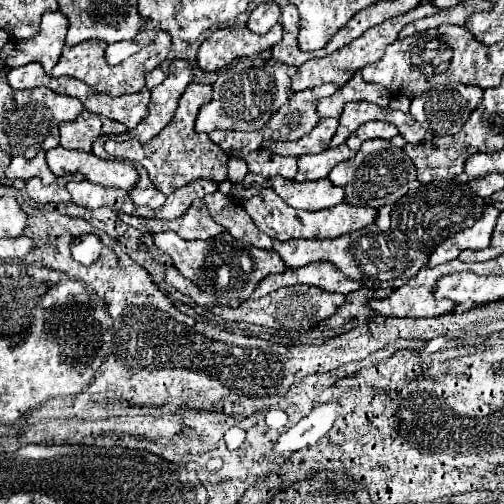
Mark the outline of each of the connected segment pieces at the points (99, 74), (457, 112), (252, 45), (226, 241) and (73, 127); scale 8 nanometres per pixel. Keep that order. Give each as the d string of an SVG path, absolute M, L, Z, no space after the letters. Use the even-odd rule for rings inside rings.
M158 32L156 38L146 46L142 48L140 52L136 52L134 56L130 56L128 60L124 60L122 64L118 66L108 66L106 60L104 60L104 50L106 50L106 42L100 42L100 40L86 40L74 48L70 46L64 46L62 50L62 56L60 56L60 62L54 66L52 70L52 76L60 78L60 76L70 76L70 78L78 78L86 84L90 84L92 88L98 88L98 92L106 92L110 96L122 96L122 94L134 94L134 92L140 92L144 88L144 76L148 72L152 72L154 68L158 68L170 54L170 46L172 46L172 40L170 40L170 34L168 32Z
M466 84L434 86L434 90L426 90L424 94L420 94L418 98L412 100L412 116L424 130L432 132L432 136L456 134L456 132L460 132L460 128L464 126L468 116L474 112L474 108L482 100L482 96L484 96L484 92L478 86L466 86Z
M234 24L232 28L222 28L212 32L200 46L198 66L206 72L224 68L236 58L248 58L270 50L282 38L282 26L276 24L268 34L258 36L246 28L246 24Z
M162 232L154 234L156 246L166 252L172 260L178 272L186 278L190 278L198 288L202 288L208 294L218 294L220 298L228 300L248 300L258 286L258 282L274 272L284 272L286 264L280 258L278 252L270 254L268 250L256 248L256 246L246 246L240 240L234 240L228 232L222 236L214 236L210 240L182 240L176 232Z
M82 110L76 120L60 126L60 146L68 150L92 152L92 142L102 134L124 132L126 128L108 120L104 116L94 116L94 112Z

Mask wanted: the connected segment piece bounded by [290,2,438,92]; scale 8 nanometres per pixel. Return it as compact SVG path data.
M424 2L424 4L418 4L418 8L402 14L402 16L396 16L394 20L386 20L386 24L378 24L378 28L370 28L370 32L364 32L360 38L352 40L346 48L340 48L336 52L332 52L330 56L324 56L324 58L314 58L314 60L308 60L306 64L302 64L298 68L298 72L292 76L292 82L290 82L290 88L292 92L300 92L300 90L306 90L306 88L314 88L314 86L320 86L320 84L338 84L338 86L344 86L352 76L354 72L362 70L364 66L368 64L374 64L380 60L380 56L384 56L384 50L388 44L392 44L396 38L398 38L398 32L414 22L414 20L420 20L420 18L426 18L430 14L436 14L438 8L432 4L432 2Z

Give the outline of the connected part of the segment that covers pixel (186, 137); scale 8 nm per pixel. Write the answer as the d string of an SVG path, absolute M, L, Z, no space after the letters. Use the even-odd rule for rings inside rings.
M192 82L186 86L184 94L180 96L172 122L168 126L164 126L154 138L150 138L148 142L140 142L134 138L126 140L126 142L106 140L106 152L120 160L142 164L148 170L150 180L156 184L156 188L162 194L170 194L176 188L180 188L196 178L208 178L208 180L214 178L218 182L224 182L226 180L226 164L228 164L226 152L222 152L222 148L212 144L212 140L206 134L194 132L196 114L210 100L212 100L212 86Z

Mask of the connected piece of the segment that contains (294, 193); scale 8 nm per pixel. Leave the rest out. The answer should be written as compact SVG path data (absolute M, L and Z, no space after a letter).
M282 176L270 180L278 196L292 208L298 210L324 210L344 202L344 190L334 186L328 178L314 182L296 182Z

